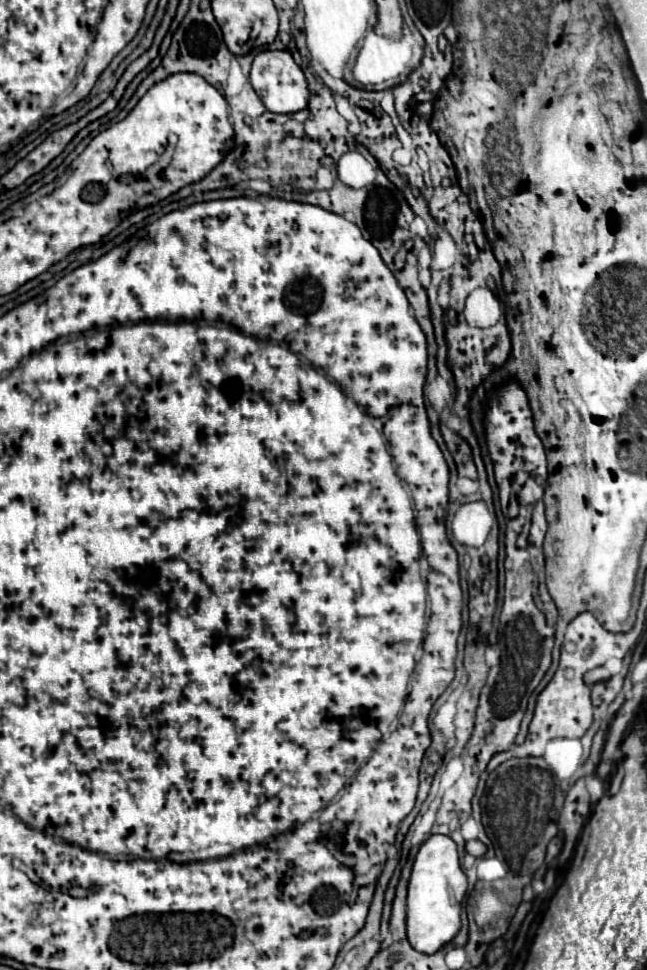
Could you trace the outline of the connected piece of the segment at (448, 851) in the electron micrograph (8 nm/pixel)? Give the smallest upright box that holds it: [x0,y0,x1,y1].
[407,835,467,953]

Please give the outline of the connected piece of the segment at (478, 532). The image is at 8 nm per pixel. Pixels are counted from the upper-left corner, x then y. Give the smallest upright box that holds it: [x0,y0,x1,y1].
[453,501,493,547]

